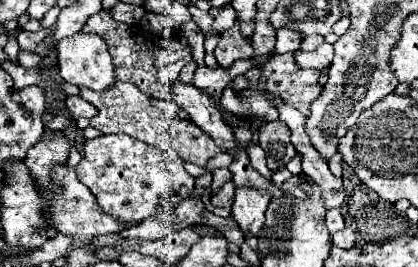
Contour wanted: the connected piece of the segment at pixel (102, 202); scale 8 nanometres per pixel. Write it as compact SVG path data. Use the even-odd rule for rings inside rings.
M109 134L85 142L83 158L75 166L75 172L93 192L103 212L135 226L155 214L171 212L179 200L191 196L195 190L195 178L187 174L183 164L183 158L175 150L165 152L127 134Z

